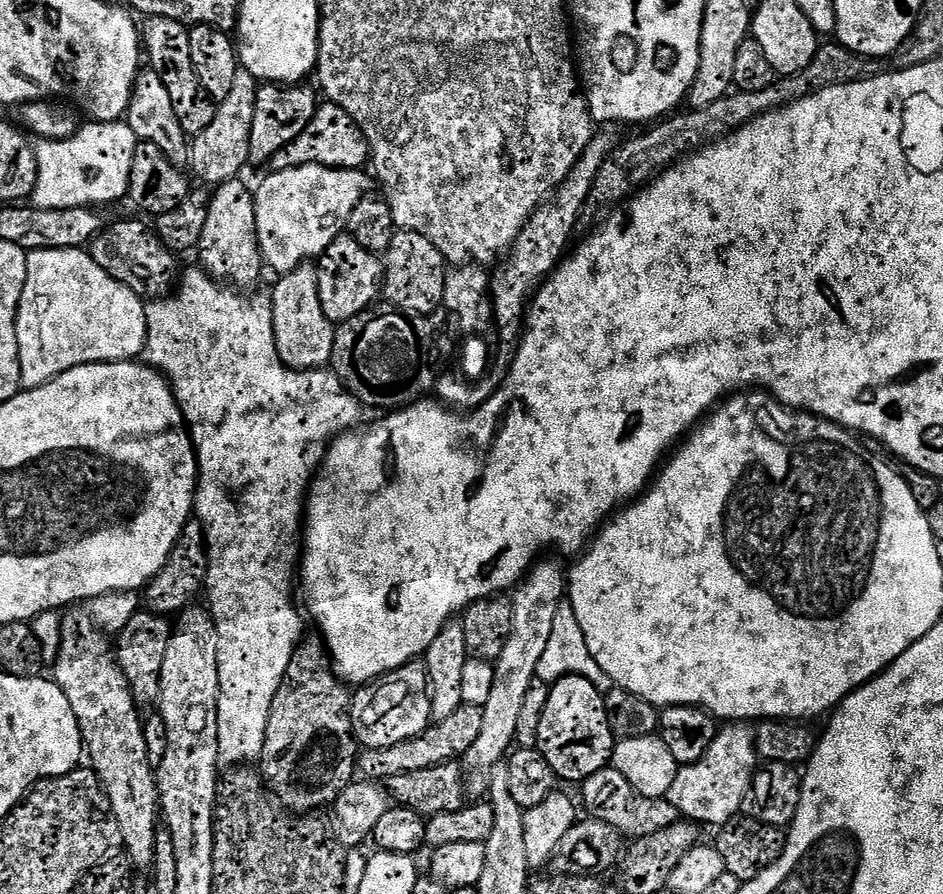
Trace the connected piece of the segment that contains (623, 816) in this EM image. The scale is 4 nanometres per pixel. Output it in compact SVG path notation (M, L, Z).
M597 767L582 784L584 808L591 819L608 823L620 832L622 837L632 840L641 840L650 834L658 834L658 830L666 830L666 826L674 826L674 822L681 820L680 812L667 798L643 797L615 768L599 768Z

